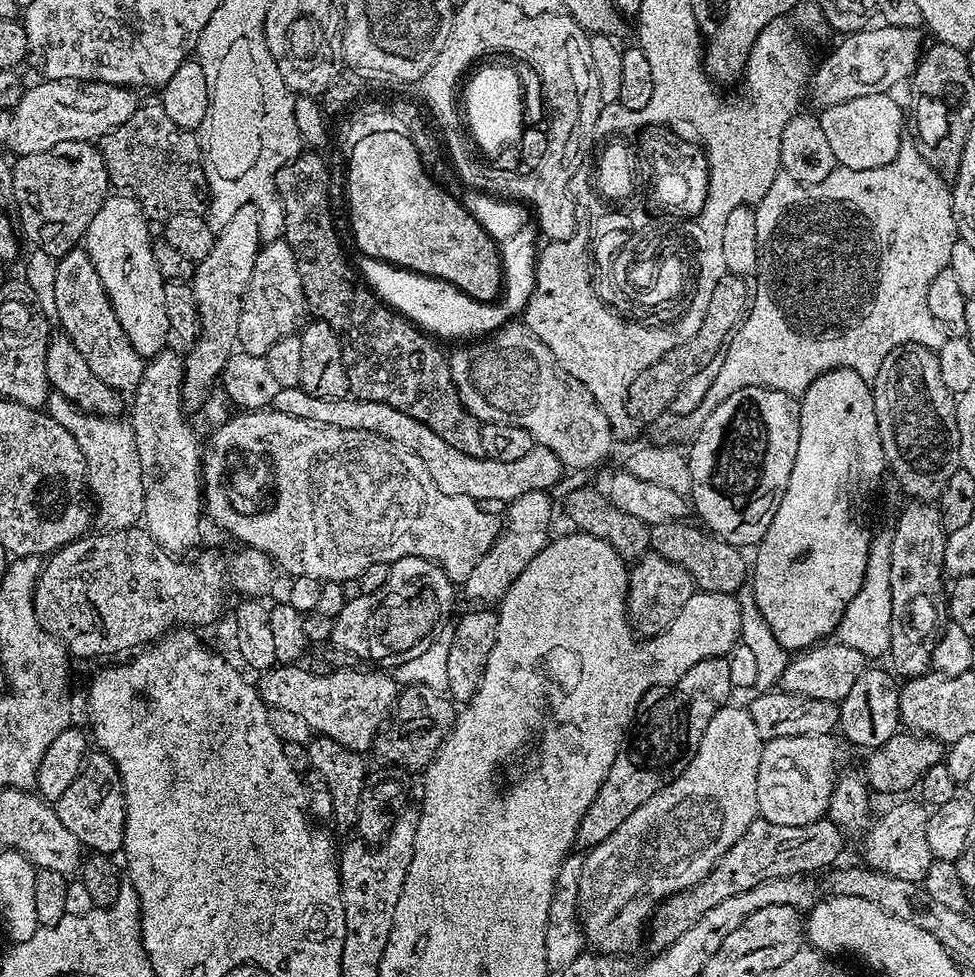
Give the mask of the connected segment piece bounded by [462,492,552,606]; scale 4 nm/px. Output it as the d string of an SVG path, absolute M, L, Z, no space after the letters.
M531 492L514 498L507 505L508 513L502 516L502 531L496 541L482 554L478 566L462 582L462 592L473 596L476 602L484 606L496 606L505 594L514 586L518 574L534 562L534 558L547 546L550 539L548 527L552 524L552 500L548 492Z

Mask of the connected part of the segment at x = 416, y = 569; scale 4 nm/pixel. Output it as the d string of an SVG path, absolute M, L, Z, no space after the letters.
M417 556L395 560L388 569L386 582L378 590L353 595L346 602L346 606L342 606L342 614L335 616L332 621L331 643L354 654L357 661L372 659L376 663L373 665L383 666L388 670L403 669L410 662L414 662L414 658L424 656L426 650L430 650L437 643L436 635L439 634L440 627L448 619L453 619L452 607L456 604L456 592L458 596L457 585L448 577L446 570L442 570L442 566L438 566L433 560Z

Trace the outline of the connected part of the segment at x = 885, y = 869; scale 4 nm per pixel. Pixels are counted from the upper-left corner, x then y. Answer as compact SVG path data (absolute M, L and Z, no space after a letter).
M912 798L901 799L904 800L901 804L894 805L877 824L875 821L867 829L863 837L865 838L863 863L873 868L875 872L920 882L923 881L926 870L930 870L934 859L926 840L926 826L930 812L923 803L908 799Z

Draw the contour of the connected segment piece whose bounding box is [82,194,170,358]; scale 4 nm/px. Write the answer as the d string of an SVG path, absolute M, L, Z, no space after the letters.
M109 195L102 202L102 210L94 214L94 222L90 222L88 233L82 241L82 247L94 262L94 270L98 270L98 278L102 278L102 286L114 306L114 314L118 314L118 322L122 322L122 330L126 330L126 338L130 338L130 346L138 350L138 354L151 358L165 351L170 341L170 318L166 318L166 294L164 275L158 270L158 262L154 262L152 242L154 233L150 229L150 221L141 210L140 204L128 196Z

